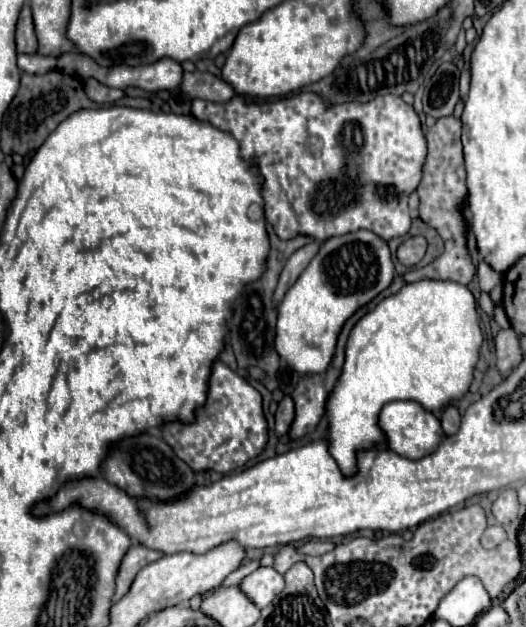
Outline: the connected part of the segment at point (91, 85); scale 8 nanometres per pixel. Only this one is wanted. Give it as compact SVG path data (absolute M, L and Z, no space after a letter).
M86 79L86 81L84 81L84 91L86 91L88 99L92 99L94 103L116 103L118 99L126 97L126 93L124 93L122 89L104 87L104 85L98 83L96 79Z

